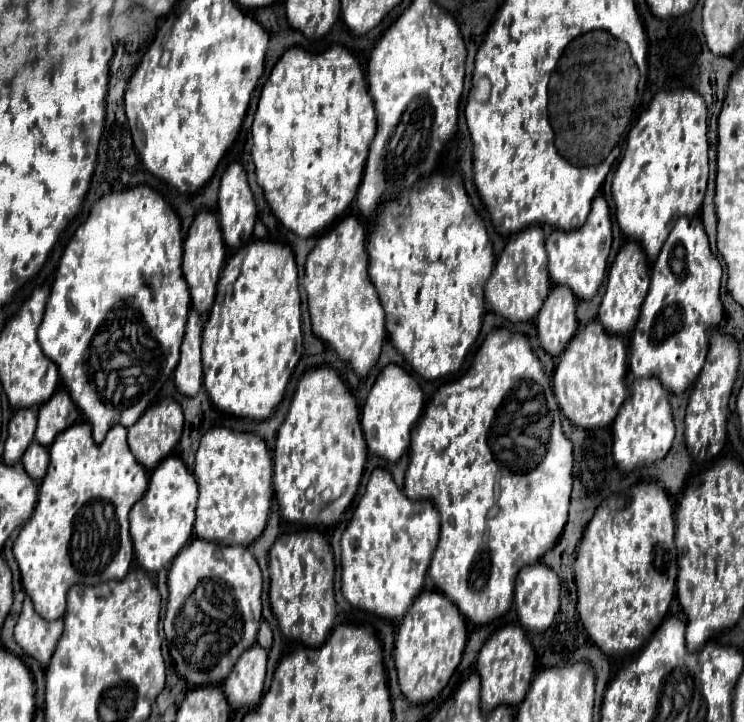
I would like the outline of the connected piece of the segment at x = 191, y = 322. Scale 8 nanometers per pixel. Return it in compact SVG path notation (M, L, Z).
M189 310L187 326L185 326L185 338L181 344L181 360L175 368L175 384L181 394L185 396L195 396L203 384L203 370L201 370L201 354L199 354L199 344L201 344L201 314L197 310Z

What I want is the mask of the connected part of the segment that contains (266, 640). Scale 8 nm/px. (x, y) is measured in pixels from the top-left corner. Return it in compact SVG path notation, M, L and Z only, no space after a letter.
M263 618L263 620L261 620L261 626L259 626L257 642L259 642L259 646L263 646L265 650L269 650L269 648L271 648L271 640L273 640L273 632L271 632L271 626L269 626L269 622Z

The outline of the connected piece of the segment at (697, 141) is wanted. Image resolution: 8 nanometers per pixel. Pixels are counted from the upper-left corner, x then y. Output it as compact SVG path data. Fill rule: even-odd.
M657 92L641 118L627 134L625 154L613 176L613 200L615 216L625 236L641 242L651 260L657 258L673 222L679 216L695 216L701 208L709 166L707 166L707 108L695 92Z

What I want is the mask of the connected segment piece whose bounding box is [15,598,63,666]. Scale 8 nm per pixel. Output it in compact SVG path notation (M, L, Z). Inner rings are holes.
M25 598L23 602L23 612L17 620L15 626L15 640L17 644L35 660L39 660L43 666L49 664L49 658L53 656L53 650L57 648L57 642L63 634L63 620L53 620L47 622L41 618L35 608L31 598Z

